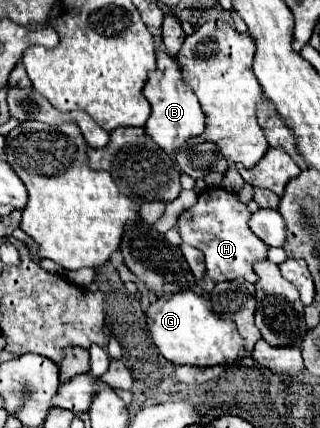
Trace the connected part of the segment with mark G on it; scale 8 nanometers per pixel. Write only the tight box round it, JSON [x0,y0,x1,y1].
[145,291,245,367]

